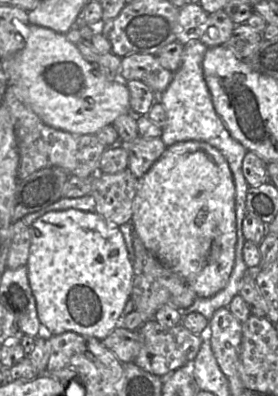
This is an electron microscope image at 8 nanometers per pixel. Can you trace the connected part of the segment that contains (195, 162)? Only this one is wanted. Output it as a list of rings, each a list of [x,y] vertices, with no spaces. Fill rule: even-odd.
[[[206,142],[168,146],[139,179],[131,223],[147,250],[178,274],[197,297],[218,293],[229,281],[237,243],[235,184],[225,157]]]

